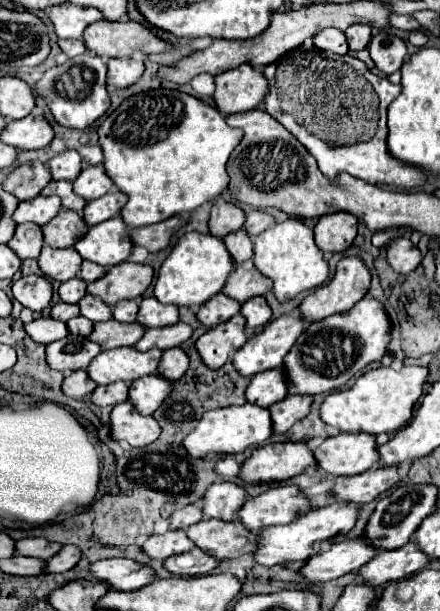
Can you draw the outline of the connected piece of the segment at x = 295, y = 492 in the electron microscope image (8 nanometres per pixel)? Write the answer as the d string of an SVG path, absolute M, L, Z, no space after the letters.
M277 486L255 498L247 498L239 510L239 520L247 530L257 532L265 526L289 524L309 510L309 500L297 486Z

